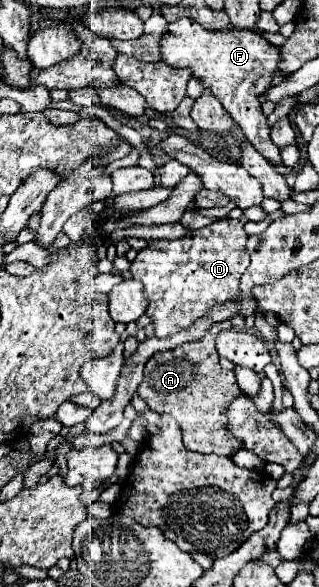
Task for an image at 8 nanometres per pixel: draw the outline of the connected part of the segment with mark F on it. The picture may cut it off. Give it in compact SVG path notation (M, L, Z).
M178 19L166 25L160 41L160 61L172 67L184 67L192 71L192 77L200 79L206 89L222 103L222 107L232 115L236 125L242 129L246 139L262 153L272 165L282 165L280 149L270 139L268 119L262 113L258 97L272 85L272 75L278 71L278 49L270 45L264 37L250 29L220 29L208 31L192 19Z

